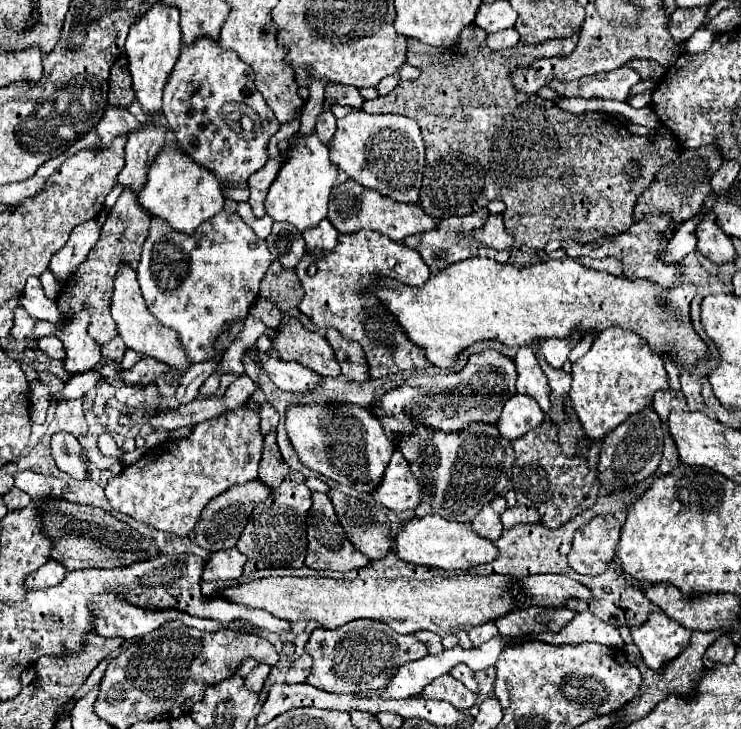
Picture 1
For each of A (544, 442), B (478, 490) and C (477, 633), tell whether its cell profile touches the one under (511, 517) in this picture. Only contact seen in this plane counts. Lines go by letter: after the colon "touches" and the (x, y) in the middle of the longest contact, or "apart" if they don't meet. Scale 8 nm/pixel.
A: touches (532, 507)
B: apart
C: apart

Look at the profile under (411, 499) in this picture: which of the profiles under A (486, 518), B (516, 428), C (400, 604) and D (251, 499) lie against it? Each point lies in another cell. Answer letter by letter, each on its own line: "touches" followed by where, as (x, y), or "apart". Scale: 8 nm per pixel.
A: apart
B: apart
C: apart
D: apart

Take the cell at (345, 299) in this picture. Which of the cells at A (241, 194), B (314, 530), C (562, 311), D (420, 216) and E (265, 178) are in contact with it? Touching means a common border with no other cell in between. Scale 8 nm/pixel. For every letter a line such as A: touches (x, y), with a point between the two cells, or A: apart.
A: apart
B: apart
C: touches (394, 315)
D: touches (373, 231)
E: apart

